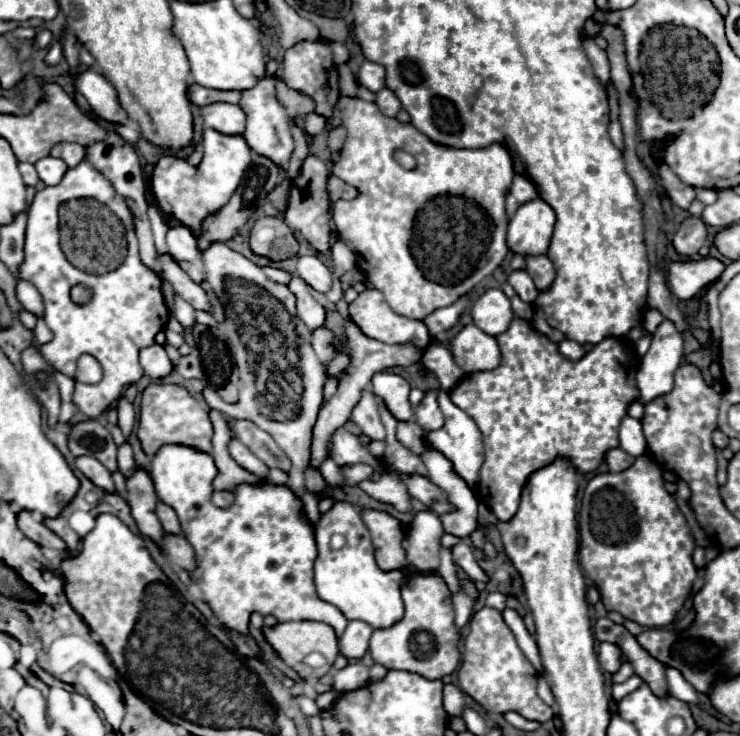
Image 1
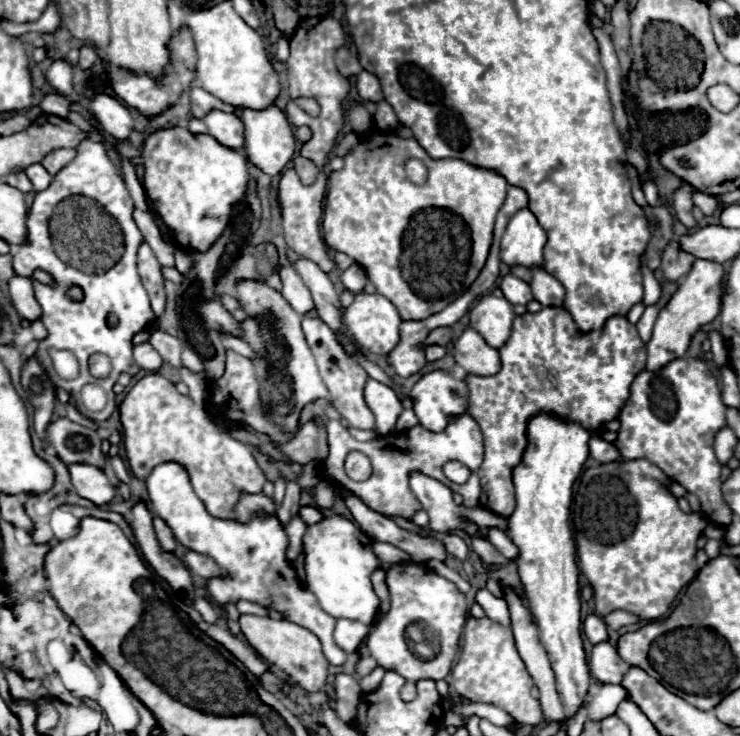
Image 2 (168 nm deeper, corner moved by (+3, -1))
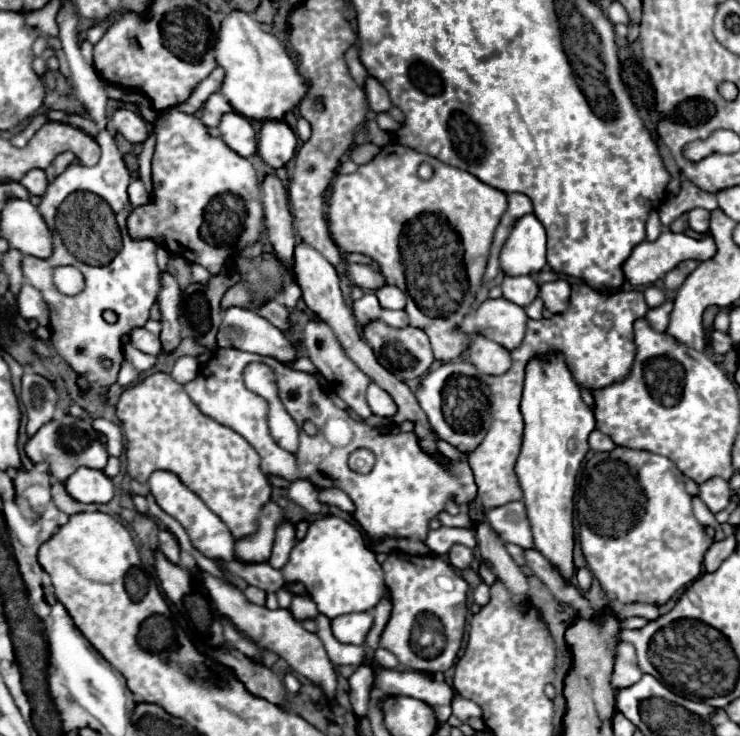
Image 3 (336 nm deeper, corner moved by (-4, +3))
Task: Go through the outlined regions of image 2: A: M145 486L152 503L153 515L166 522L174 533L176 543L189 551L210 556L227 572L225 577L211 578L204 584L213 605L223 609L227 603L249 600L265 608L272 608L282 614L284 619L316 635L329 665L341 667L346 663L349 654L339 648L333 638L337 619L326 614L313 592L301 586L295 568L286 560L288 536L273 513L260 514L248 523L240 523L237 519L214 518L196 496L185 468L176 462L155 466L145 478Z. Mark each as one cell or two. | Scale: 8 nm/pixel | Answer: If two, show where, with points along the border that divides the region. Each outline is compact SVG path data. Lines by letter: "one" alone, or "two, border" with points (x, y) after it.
A: one

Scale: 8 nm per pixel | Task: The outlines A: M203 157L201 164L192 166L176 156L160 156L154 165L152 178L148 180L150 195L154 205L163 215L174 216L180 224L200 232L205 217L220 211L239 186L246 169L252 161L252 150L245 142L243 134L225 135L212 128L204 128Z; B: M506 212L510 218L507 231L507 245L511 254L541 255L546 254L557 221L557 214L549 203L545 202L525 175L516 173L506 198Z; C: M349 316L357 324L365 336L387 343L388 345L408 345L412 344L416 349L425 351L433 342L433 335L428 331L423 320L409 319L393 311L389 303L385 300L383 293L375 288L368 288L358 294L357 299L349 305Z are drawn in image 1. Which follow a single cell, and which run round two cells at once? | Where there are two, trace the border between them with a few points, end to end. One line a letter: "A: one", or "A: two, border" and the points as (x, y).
A: one
B: two, border (539, 196), (523, 202), (510, 218)
C: one

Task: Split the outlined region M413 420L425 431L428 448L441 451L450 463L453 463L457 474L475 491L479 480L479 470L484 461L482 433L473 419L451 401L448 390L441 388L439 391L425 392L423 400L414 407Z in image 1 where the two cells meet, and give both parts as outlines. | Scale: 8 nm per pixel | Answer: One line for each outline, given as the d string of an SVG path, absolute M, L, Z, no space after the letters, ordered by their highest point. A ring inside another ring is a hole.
M441 388L438 391L438 403L445 418L445 425L441 429L426 433L426 445L428 448L441 451L449 459L450 463L453 463L453 468L457 471L457 474L475 491L479 480L479 470L484 461L482 433L475 422L473 422L473 419L469 418L465 411L462 411L460 407L457 407L451 401L448 390Z
M438 391L425 392L423 400L414 407L413 420L425 434L441 429L445 425L445 418L438 403Z

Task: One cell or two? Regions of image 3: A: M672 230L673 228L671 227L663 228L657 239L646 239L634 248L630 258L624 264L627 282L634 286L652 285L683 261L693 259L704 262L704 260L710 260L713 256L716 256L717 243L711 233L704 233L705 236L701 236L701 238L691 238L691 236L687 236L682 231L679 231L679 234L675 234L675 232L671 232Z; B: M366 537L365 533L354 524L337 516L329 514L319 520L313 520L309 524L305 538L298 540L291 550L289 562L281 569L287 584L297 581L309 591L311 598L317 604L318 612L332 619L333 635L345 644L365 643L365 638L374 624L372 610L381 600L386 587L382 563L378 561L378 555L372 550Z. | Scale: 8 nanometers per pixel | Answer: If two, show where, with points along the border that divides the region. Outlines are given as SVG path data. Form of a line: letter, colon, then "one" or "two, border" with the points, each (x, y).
A: one
B: two, border (371, 611), (344, 613), (332, 619)

